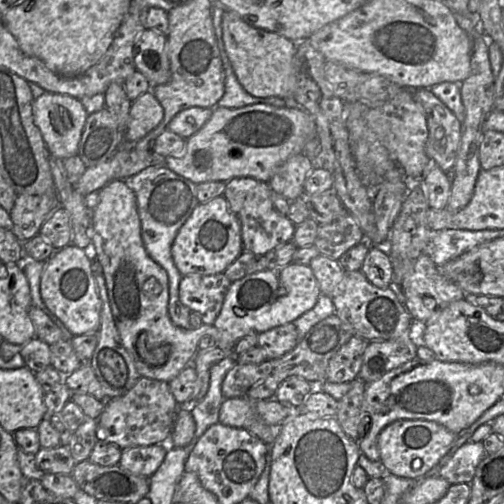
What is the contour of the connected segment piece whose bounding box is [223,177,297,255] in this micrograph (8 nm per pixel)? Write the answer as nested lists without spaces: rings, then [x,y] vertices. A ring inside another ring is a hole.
[[[251,177],[233,178],[226,182],[223,196],[240,222],[243,252],[266,255],[279,245],[293,239],[297,225],[294,225],[287,216],[277,212],[273,206],[271,194],[272,189],[267,182]]]

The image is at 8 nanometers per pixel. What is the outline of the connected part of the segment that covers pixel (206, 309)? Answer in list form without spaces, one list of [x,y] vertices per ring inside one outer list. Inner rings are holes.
[[[224,273],[185,275],[179,284],[179,299],[192,312],[199,313],[204,324],[213,325],[231,283]]]

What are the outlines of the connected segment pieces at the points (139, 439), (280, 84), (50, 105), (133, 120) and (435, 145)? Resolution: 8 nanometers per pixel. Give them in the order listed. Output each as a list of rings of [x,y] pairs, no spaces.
[[[140,377],[127,393],[103,402],[104,410],[97,419],[98,441],[114,443],[120,449],[155,444],[169,446],[168,442],[179,404],[167,382]]]
[[[224,10],[222,14],[222,39],[236,78],[249,94],[259,98],[280,97],[286,99],[286,107],[298,107],[293,100],[297,82],[295,42],[277,33],[256,28],[231,10]]]
[[[44,92],[33,101],[33,116],[50,155],[63,160],[78,154],[79,142],[88,116],[80,100],[65,94]]]
[[[151,89],[132,102],[125,141],[134,145],[162,121],[164,110]]]
[[[427,88],[412,90],[427,120],[425,151],[433,164],[451,176],[461,139],[461,123],[454,113]]]

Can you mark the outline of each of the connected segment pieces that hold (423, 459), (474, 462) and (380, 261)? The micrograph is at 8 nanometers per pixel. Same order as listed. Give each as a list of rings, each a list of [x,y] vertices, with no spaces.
[[[397,420],[386,426],[379,435],[380,461],[386,473],[401,478],[421,479],[448,453],[457,437],[457,434],[436,422]]]
[[[468,441],[440,469],[439,476],[451,485],[470,484],[475,475],[476,467],[485,455],[486,451],[482,442]]]
[[[385,246],[370,247],[361,271],[374,286],[382,289],[393,287],[393,268]]]

